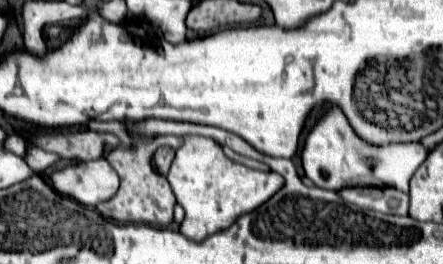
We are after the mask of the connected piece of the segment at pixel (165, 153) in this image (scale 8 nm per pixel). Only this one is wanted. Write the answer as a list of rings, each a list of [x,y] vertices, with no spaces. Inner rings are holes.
[[[160,146],[156,152],[154,152],[154,164],[156,164],[156,170],[166,176],[168,174],[168,168],[172,164],[172,158],[174,158],[174,150],[170,146]]]

